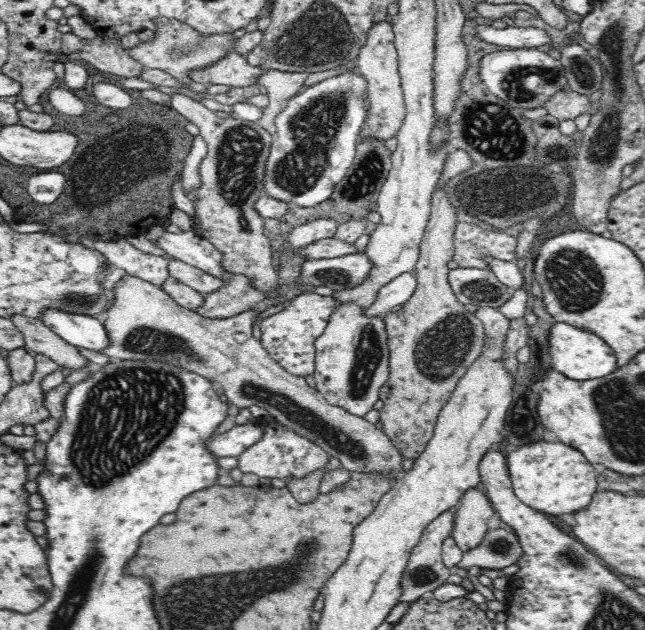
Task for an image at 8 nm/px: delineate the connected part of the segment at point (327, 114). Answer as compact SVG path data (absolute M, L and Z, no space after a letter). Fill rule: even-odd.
M346 71L301 90L287 100L285 107L275 119L277 131L266 160L264 188L262 188L264 195L288 202L291 206L308 208L323 203L332 194L335 186L347 175L348 168L352 166L355 159L359 132L367 117L366 105L364 105L367 90L368 83L364 75Z

